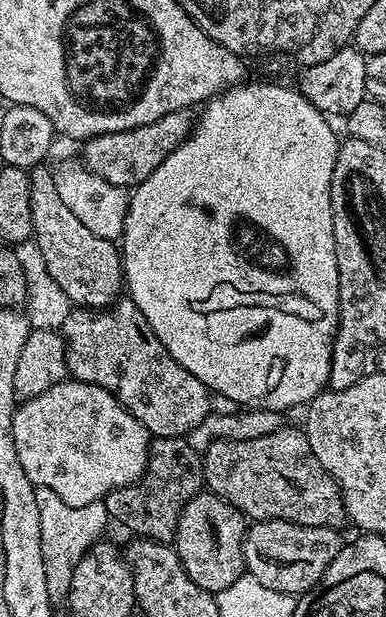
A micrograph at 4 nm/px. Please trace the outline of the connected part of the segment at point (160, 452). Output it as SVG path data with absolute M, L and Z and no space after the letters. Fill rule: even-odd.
M153 438L149 443L149 459L137 482L117 486L103 501L110 519L122 522L129 530L141 536L160 536L169 540L177 533L183 508L205 486L205 460L202 451L195 449L184 438ZM157 534L162 534L157 535Z

